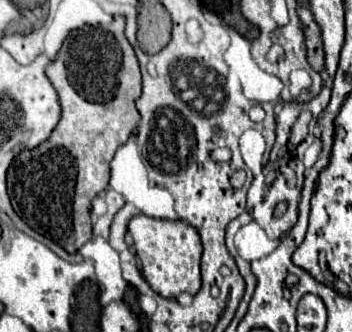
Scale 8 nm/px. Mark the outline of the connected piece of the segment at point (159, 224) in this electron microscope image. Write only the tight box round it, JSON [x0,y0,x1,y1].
[128,214,200,298]

